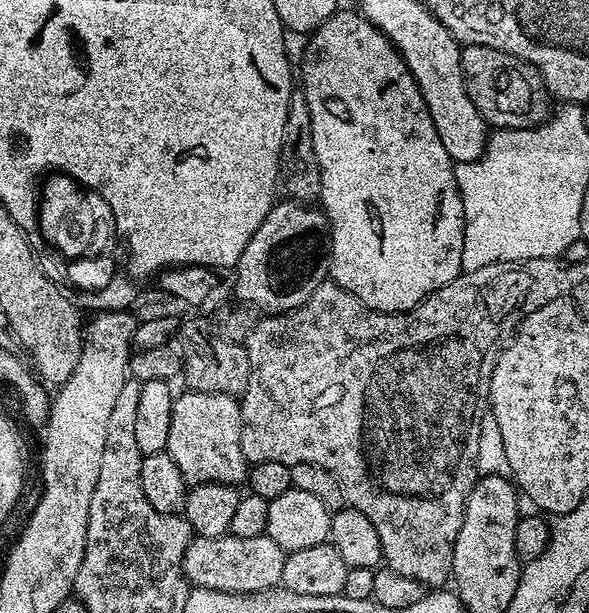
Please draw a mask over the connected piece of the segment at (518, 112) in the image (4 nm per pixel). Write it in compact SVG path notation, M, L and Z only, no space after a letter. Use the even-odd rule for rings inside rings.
M487 45L462 46L461 72L467 97L475 109L479 109L490 128L527 129L537 127L550 118L549 90L545 88L541 74L527 61L499 49L487 49Z

